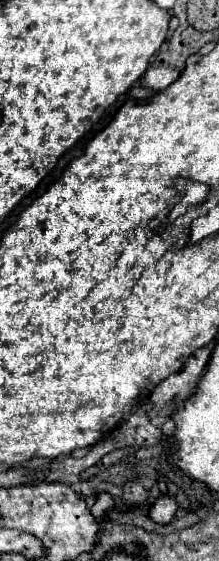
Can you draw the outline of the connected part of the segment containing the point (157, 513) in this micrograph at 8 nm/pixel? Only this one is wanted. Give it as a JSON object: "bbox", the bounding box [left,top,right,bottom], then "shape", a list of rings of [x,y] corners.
{"bbox":[149,494,177,524],"shape":[[[161,494],[161,496],[155,500],[149,516],[151,516],[155,522],[159,522],[159,524],[167,524],[167,522],[173,520],[175,512],[177,512],[177,500],[175,500],[171,494]]]}

